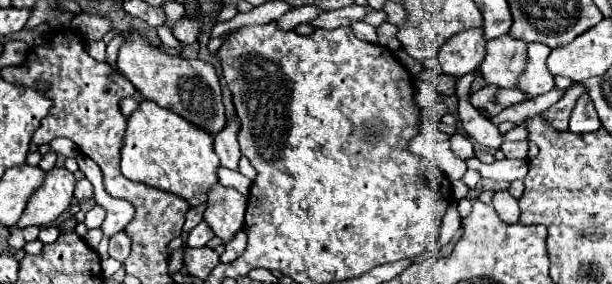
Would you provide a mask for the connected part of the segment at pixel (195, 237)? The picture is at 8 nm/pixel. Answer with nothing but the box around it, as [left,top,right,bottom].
[188,223,214,247]

